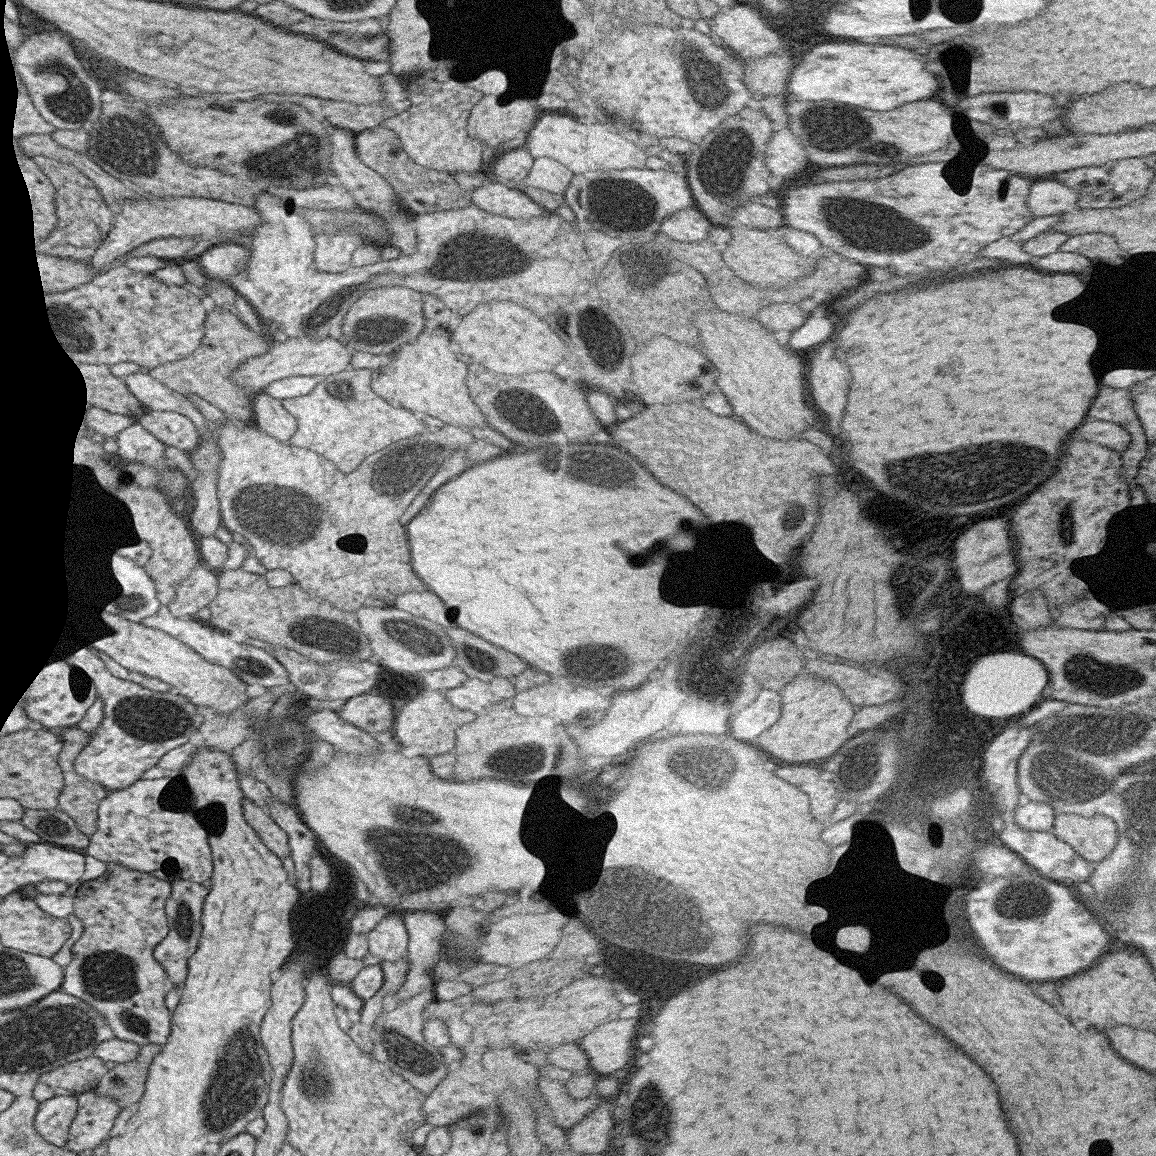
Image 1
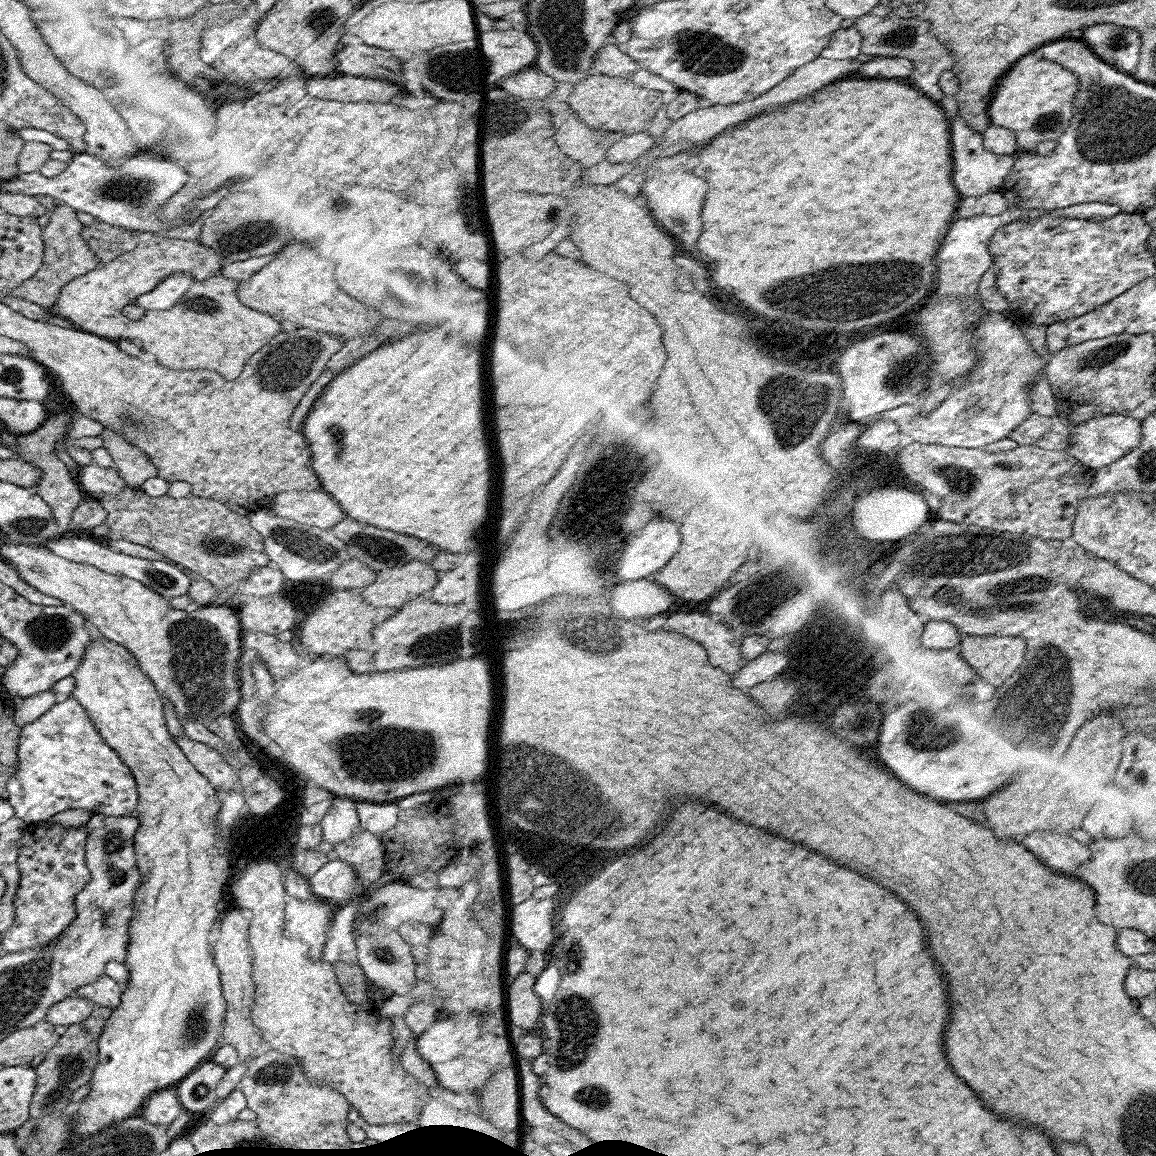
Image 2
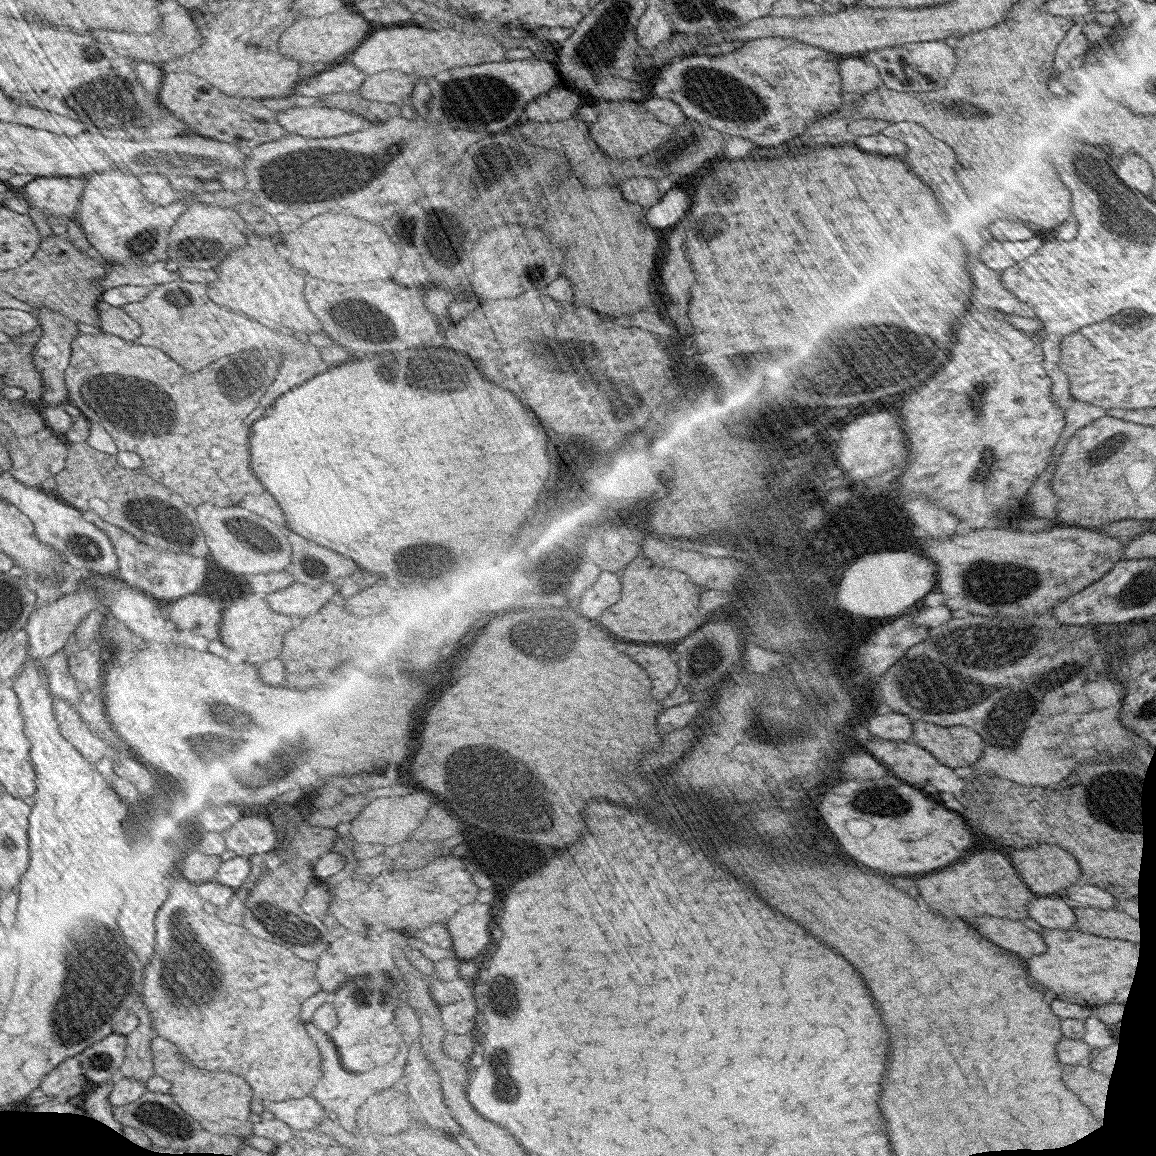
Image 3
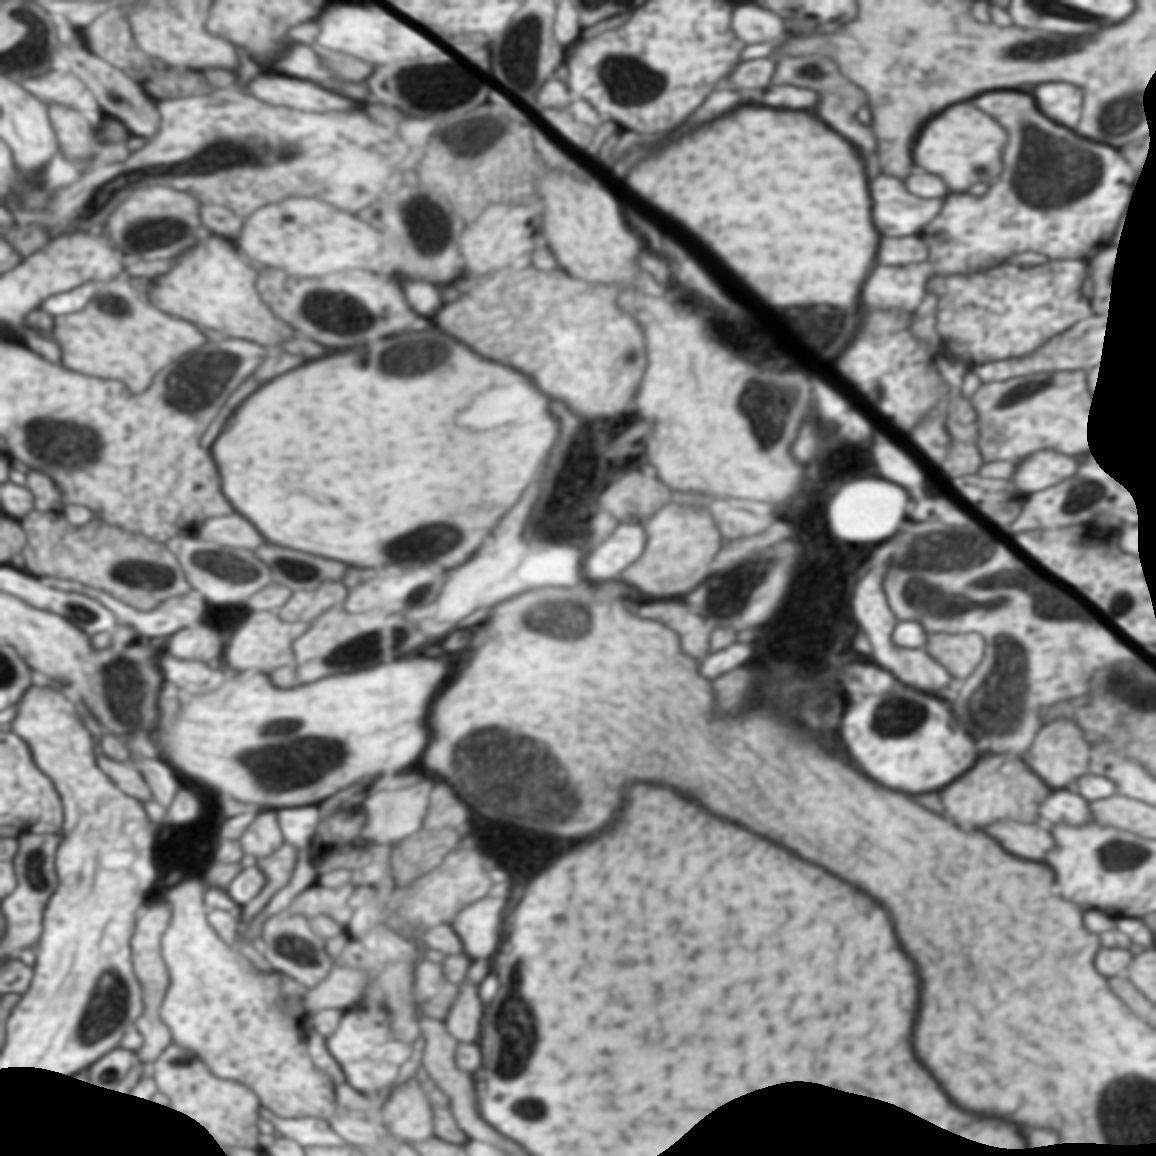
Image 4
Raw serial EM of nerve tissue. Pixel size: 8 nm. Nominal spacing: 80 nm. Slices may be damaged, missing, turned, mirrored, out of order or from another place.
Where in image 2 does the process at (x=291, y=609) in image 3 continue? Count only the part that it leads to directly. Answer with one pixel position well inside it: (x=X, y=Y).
(x=393, y=587)

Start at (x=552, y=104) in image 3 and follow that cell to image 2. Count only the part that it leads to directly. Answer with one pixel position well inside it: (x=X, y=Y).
(x=532, y=83)

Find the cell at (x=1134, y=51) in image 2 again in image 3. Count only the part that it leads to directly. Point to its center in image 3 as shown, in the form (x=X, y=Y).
(x=1134, y=171)

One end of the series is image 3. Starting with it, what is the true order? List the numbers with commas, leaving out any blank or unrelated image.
3, 1, 4, 2

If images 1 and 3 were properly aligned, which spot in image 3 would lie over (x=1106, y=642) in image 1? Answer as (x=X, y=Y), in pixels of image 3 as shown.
(x=1013, y=542)

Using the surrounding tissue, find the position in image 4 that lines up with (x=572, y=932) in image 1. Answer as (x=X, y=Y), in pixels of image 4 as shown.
(x=437, y=802)

